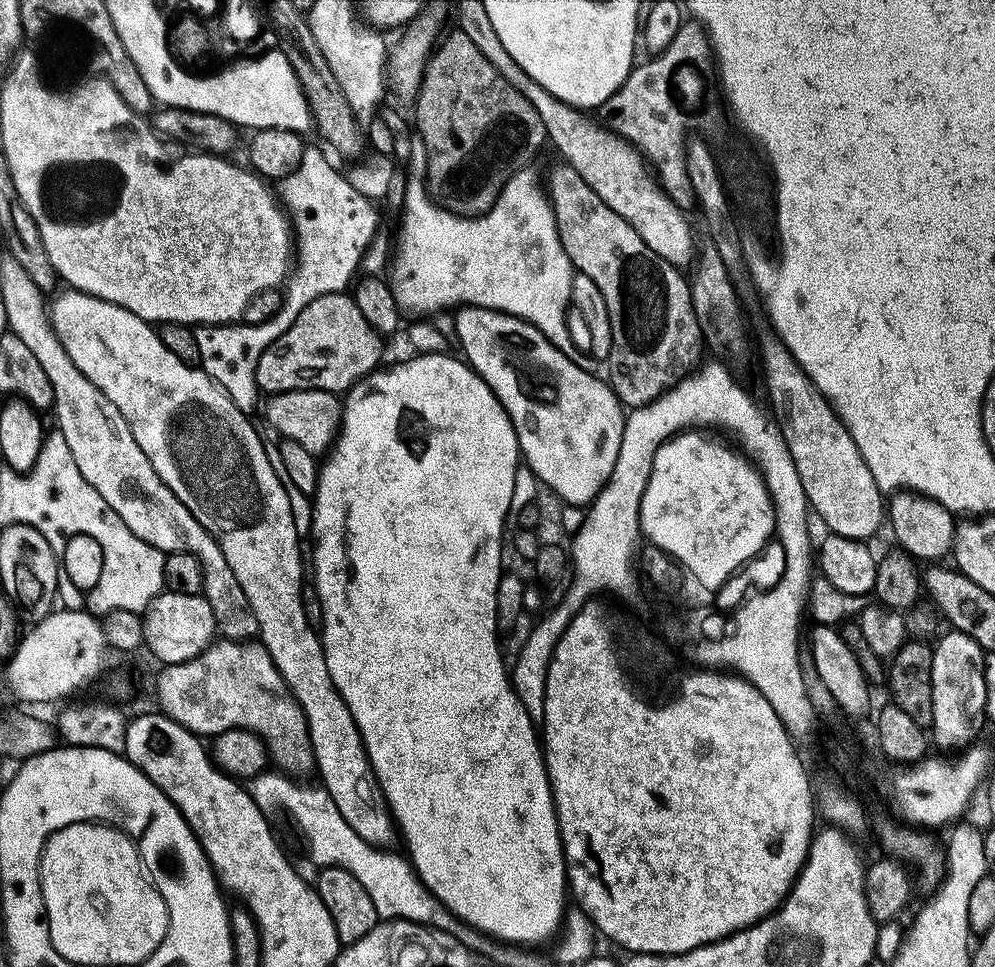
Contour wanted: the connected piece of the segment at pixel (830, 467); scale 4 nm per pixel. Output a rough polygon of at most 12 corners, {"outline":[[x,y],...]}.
{"outline":[[778,338],[760,348],[775,423],[831,535],[872,542],[885,493]]}

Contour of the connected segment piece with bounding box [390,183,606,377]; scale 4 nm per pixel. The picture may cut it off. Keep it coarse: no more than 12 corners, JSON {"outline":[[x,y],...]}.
{"outline":[[541,189],[487,216],[404,196],[390,275],[405,313],[533,324],[574,366],[574,269]]}

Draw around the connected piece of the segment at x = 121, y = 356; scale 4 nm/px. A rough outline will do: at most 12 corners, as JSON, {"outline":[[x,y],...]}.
{"outline":[[64,290],[50,319],[222,546],[358,838],[392,813],[306,618],[288,484],[148,321]]}

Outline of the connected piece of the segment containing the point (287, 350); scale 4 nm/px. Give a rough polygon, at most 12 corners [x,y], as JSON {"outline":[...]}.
{"outline":[[351,295],[310,302],[262,354],[269,397],[347,394],[381,367]]}

